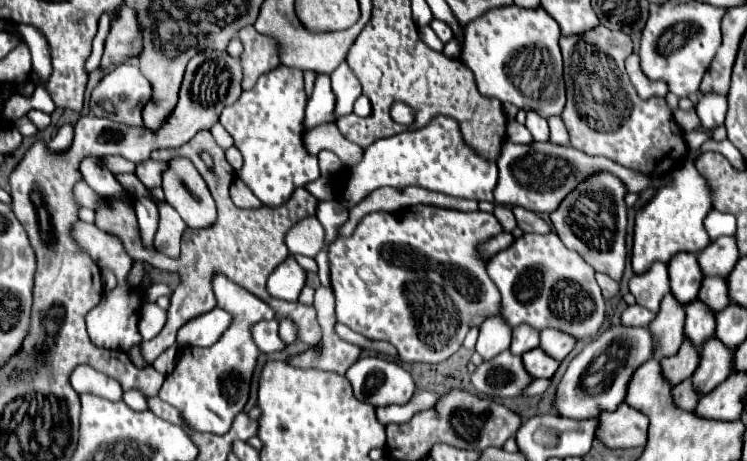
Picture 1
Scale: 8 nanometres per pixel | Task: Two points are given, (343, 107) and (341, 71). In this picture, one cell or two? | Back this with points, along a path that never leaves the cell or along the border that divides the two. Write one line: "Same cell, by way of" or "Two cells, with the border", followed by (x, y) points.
Same cell, by way of (341, 89)

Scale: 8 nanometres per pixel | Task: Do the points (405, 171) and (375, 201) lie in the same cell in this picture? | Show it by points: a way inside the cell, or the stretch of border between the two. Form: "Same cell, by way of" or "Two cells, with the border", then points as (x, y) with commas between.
Two cells, with the border (348, 208), (364, 200), (374, 190), (386, 186), (406, 188), (409, 185), (414, 185), (418, 188), (430, 189), (431, 191), (454, 197)

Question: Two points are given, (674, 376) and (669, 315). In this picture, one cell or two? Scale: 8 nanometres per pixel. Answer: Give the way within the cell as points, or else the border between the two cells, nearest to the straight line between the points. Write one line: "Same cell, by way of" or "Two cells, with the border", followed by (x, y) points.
Two cells, with the border (660, 360), (663, 360), (667, 357), (672, 357), (674, 354), (677, 354), (677, 351), (681, 348), (684, 338)

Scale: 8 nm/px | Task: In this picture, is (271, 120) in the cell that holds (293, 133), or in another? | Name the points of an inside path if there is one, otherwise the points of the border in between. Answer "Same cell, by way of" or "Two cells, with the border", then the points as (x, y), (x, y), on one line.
Same cell, by way of (289, 135), (281, 125)

